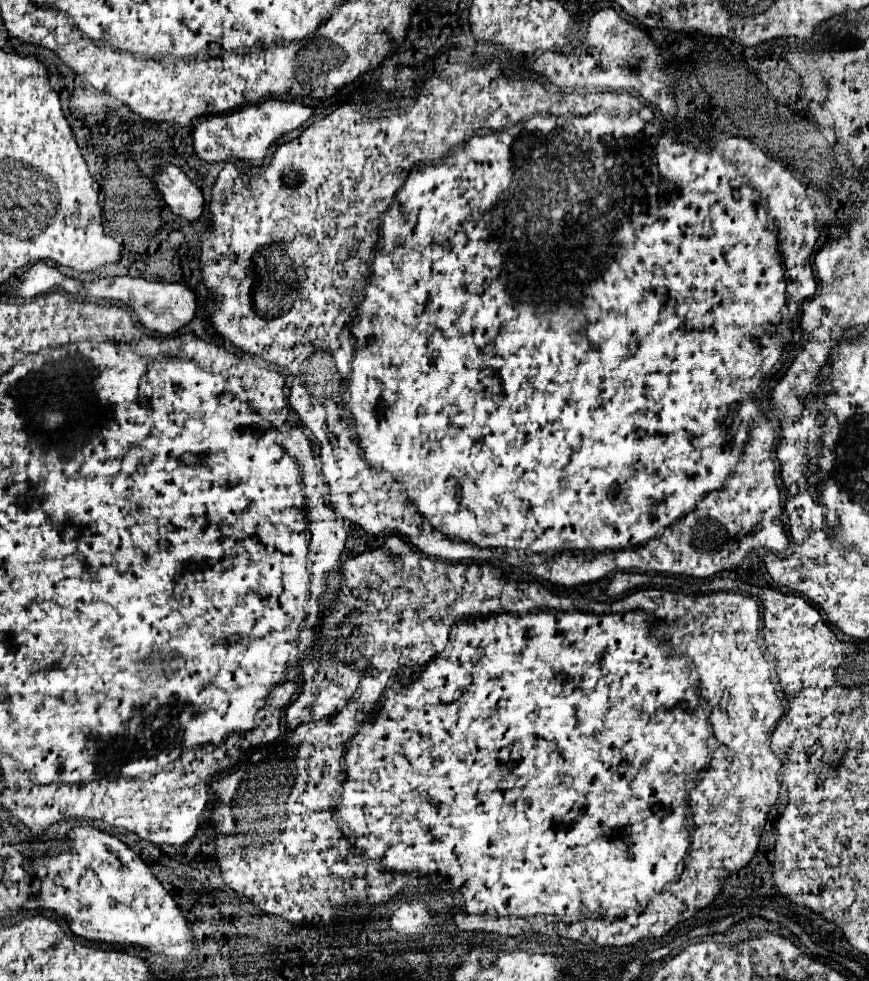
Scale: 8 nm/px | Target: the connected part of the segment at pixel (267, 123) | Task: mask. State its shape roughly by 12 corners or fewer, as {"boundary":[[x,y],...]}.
{"boundary":[[267,100],[201,118],[193,148],[205,162],[261,166],[267,148],[314,111]]}

